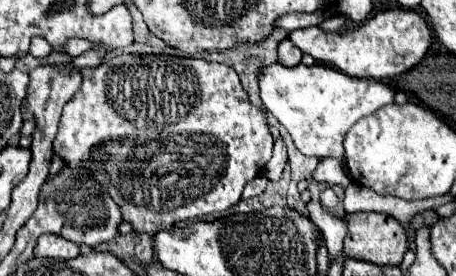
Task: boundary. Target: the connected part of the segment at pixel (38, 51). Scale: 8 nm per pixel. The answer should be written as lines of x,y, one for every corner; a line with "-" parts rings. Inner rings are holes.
34,37
32,39
32,45
30,45
30,55
34,55
37,58
48,57
52,52
52,47
48,45
46,39
42,37

